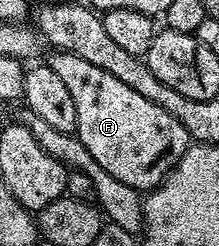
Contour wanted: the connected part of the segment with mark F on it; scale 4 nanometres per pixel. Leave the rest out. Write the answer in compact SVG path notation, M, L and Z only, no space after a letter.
M60 50L48 54L49 68L63 78L63 86L67 86L71 99L75 101L75 134L83 146L91 150L91 158L95 158L111 178L127 182L127 186L142 194L158 188L191 146L189 132L183 122L167 114L163 106L155 106L155 102L131 90L131 86L119 82L119 78L107 74L107 70L99 70L99 66L87 62L87 58Z

